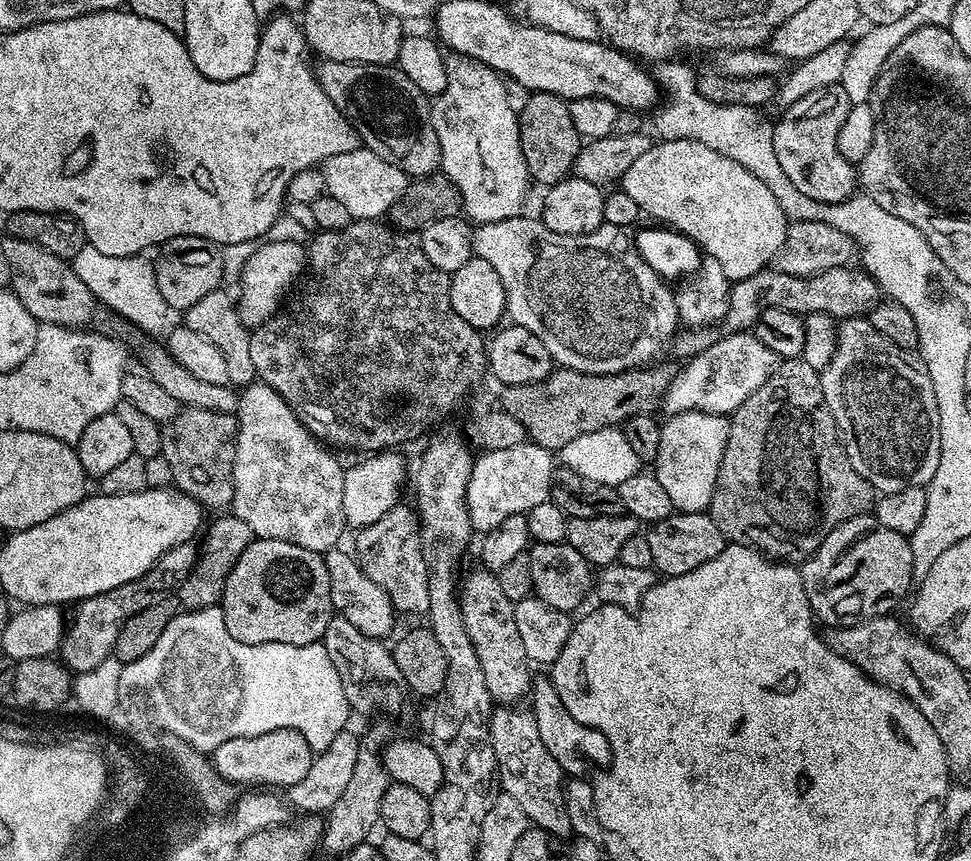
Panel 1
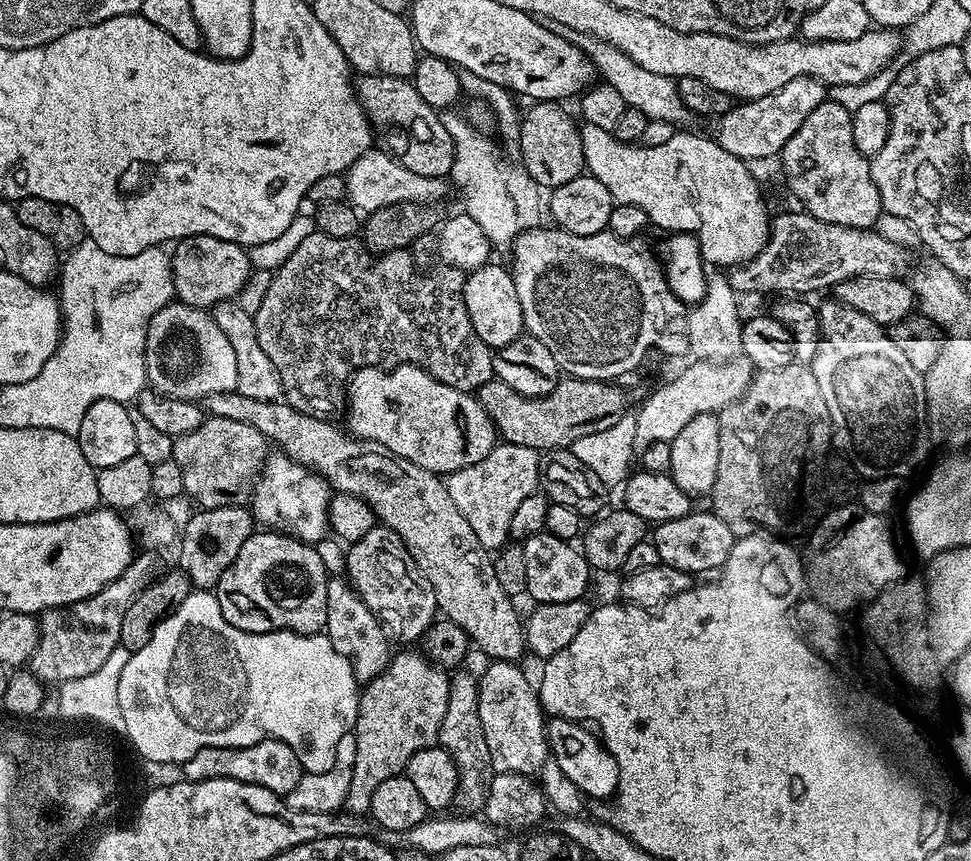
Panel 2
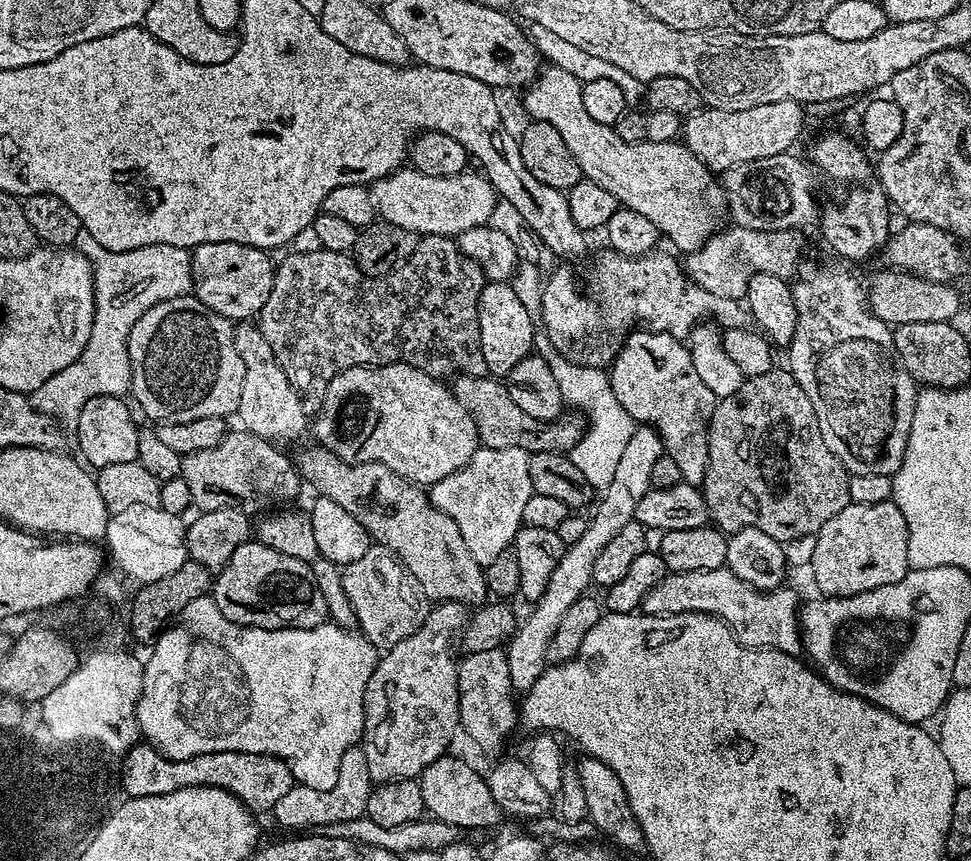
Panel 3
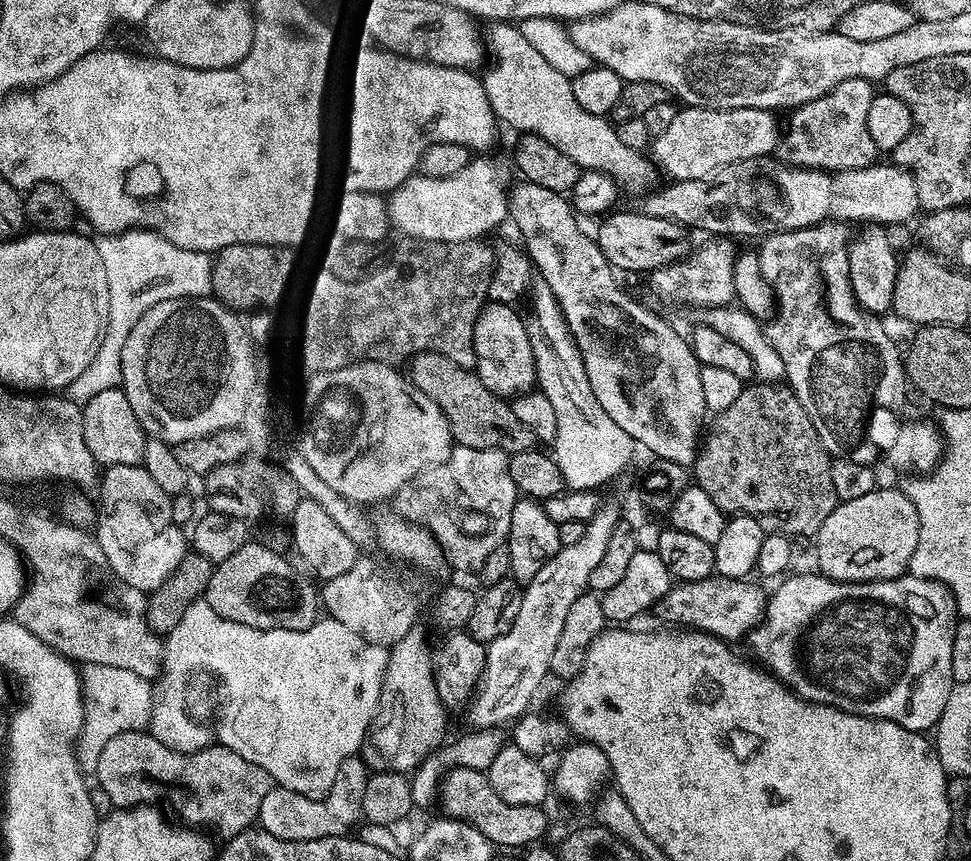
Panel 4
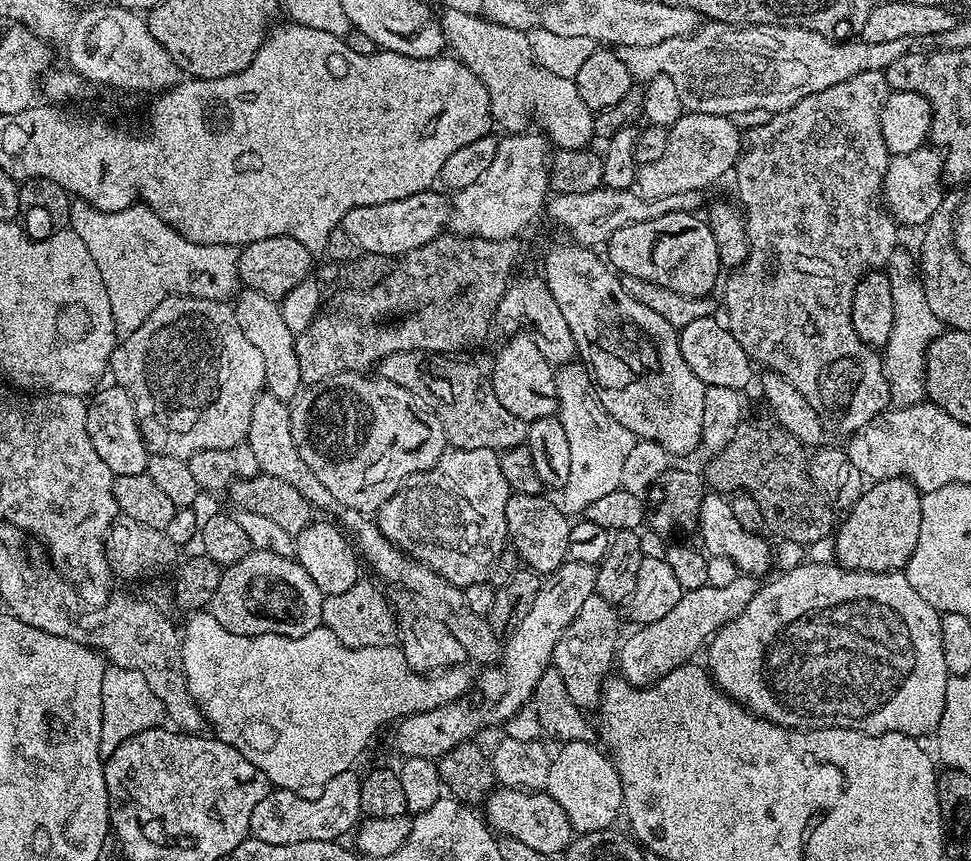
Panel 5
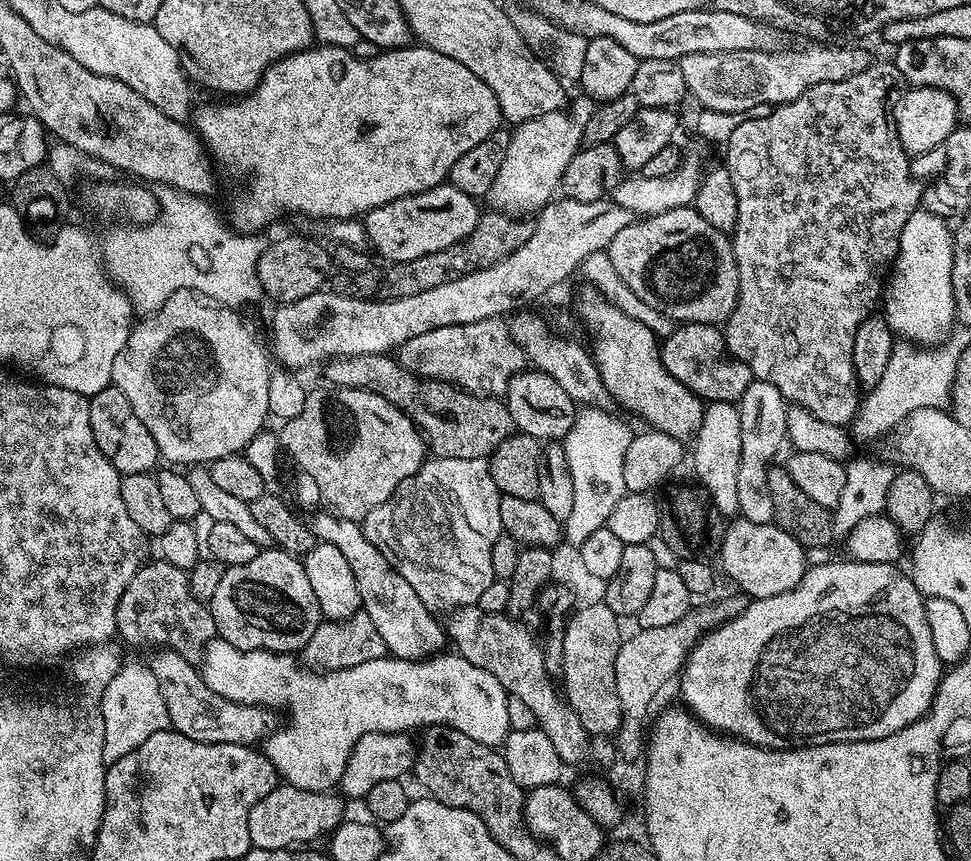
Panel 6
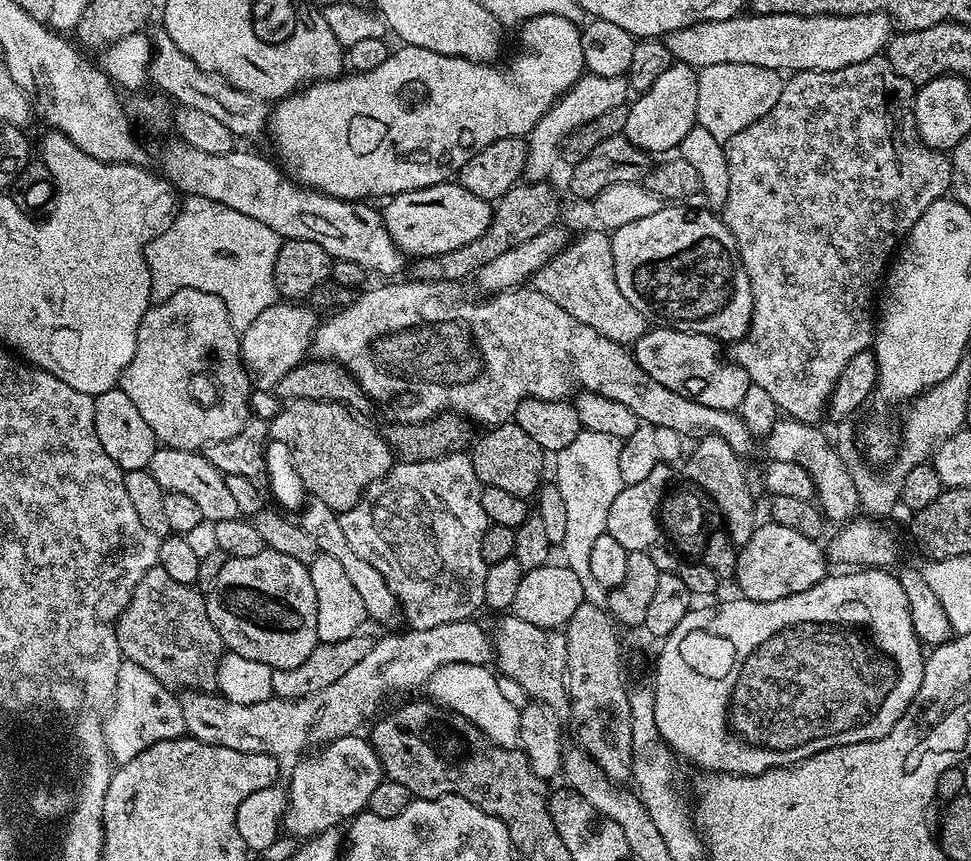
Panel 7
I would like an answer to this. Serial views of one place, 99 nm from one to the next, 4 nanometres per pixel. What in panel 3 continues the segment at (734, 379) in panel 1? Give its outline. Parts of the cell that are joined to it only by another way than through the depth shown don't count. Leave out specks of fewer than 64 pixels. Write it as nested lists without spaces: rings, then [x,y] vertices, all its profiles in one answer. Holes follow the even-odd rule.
[[[636,426],[633,432],[627,433],[622,450],[622,458],[618,458],[618,467],[614,469],[614,479],[610,486],[606,486],[595,501],[596,513],[590,516],[586,526],[586,534],[578,538],[578,542],[567,545],[562,555],[556,561],[554,574],[550,574],[550,582],[542,594],[542,598],[531,605],[532,613],[519,621],[518,627],[513,631],[511,640],[506,645],[506,653],[510,670],[510,682],[515,691],[527,694],[530,686],[534,686],[537,678],[544,673],[548,660],[548,647],[554,630],[558,630],[558,622],[562,620],[562,614],[574,606],[579,596],[585,595],[592,584],[592,571],[594,570],[594,558],[602,552],[602,546],[614,538],[636,515],[638,502],[648,493],[652,487],[652,471],[654,462],[658,462],[660,456],[665,455],[664,444],[660,441],[660,435],[651,426]]]

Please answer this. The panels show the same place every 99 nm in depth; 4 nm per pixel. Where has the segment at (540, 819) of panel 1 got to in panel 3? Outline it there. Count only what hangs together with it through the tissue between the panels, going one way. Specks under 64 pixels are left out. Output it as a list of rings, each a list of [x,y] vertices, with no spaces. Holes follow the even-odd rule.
[[[501,648],[484,650],[464,656],[457,665],[458,690],[464,692],[464,713],[460,715],[460,728],[468,731],[468,736],[484,752],[496,752],[508,740],[512,731],[517,731],[518,700],[515,688],[510,682],[507,653]]]

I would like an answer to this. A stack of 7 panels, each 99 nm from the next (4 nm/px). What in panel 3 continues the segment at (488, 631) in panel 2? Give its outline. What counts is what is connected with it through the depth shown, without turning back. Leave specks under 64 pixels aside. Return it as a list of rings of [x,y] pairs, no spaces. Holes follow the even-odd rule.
[[[311,446],[294,463],[303,479],[317,488],[320,496],[330,498],[350,510],[377,545],[395,554],[418,578],[429,601],[452,601],[467,606],[480,606],[489,595],[485,569],[466,550],[462,530],[432,505],[432,497],[419,484],[413,484],[384,464],[348,464],[329,448]]]

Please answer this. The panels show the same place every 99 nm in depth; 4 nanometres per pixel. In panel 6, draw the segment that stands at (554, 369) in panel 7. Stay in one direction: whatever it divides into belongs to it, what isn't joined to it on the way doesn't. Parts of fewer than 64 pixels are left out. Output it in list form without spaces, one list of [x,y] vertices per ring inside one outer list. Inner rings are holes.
[[[503,319],[470,322],[458,326],[431,328],[426,334],[410,338],[398,349],[398,360],[407,371],[420,378],[445,380],[477,396],[503,397],[512,377],[525,371],[523,350],[514,342]]]

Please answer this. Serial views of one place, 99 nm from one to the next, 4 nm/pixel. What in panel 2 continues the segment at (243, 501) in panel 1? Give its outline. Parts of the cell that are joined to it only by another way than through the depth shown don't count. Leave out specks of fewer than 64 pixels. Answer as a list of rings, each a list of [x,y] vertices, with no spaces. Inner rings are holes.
[[[275,455],[265,459],[262,474],[256,477],[256,486],[252,490],[250,511],[255,523],[287,537],[303,540],[305,544],[315,545],[330,532],[328,483],[288,456]]]

